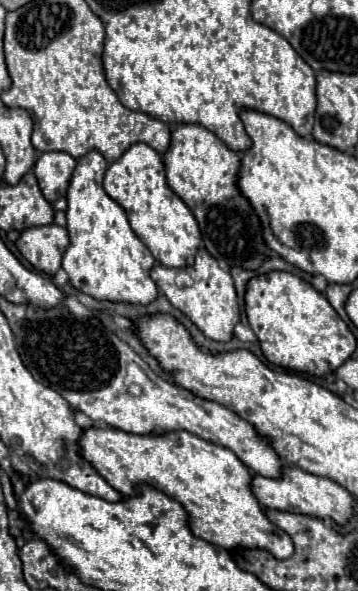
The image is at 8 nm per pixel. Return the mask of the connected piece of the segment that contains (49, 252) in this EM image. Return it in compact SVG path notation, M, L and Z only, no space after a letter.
M33 226L21 232L17 248L35 270L55 276L61 268L61 258L69 246L69 234L63 226Z

